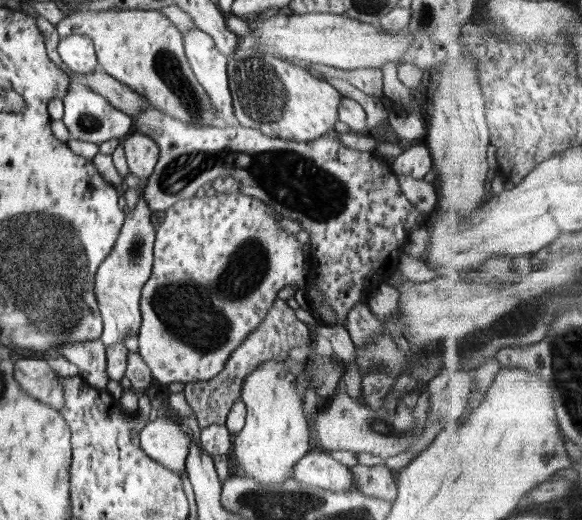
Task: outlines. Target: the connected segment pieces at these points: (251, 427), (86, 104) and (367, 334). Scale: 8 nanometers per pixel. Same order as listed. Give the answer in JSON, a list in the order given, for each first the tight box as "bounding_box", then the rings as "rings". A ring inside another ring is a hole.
[{"bounding_box":[229,360,311,485],"rings":[[[268,360],[245,378],[241,399],[247,408],[247,417],[242,430],[234,434],[231,444],[229,458],[233,475],[243,475],[252,478],[256,483],[266,485],[281,483],[292,478],[293,467],[311,450],[310,430],[302,398],[296,386],[296,374],[292,374],[282,360]]]},{"bounding_box":[62,85,133,145],"rings":[[[70,85],[67,94],[62,100],[64,106],[63,121],[66,128],[68,128],[70,139],[93,142],[99,145],[107,140],[112,140],[112,138],[120,138],[122,140],[132,130],[133,117],[110,105],[100,94],[95,94],[86,85]]]},{"bounding_box":[344,302,384,347],"rings":[[[358,302],[348,313],[344,324],[355,347],[364,347],[374,341],[376,333],[384,333],[382,322],[370,311],[367,303]]]}]

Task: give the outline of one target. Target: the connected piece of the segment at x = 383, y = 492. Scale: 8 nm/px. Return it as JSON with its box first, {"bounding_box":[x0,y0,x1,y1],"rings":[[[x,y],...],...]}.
{"bounding_box":[351,463,397,502],"rings":[[[384,463],[376,466],[357,464],[351,470],[354,476],[354,488],[365,495],[380,498],[380,501],[395,502],[397,488],[394,474]]]}

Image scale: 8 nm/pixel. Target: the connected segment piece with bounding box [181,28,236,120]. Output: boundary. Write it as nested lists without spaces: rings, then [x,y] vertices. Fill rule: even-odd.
[[[194,28],[182,32],[186,58],[198,82],[212,100],[216,115],[224,120],[236,118],[228,88],[228,59],[216,48],[214,39]]]

